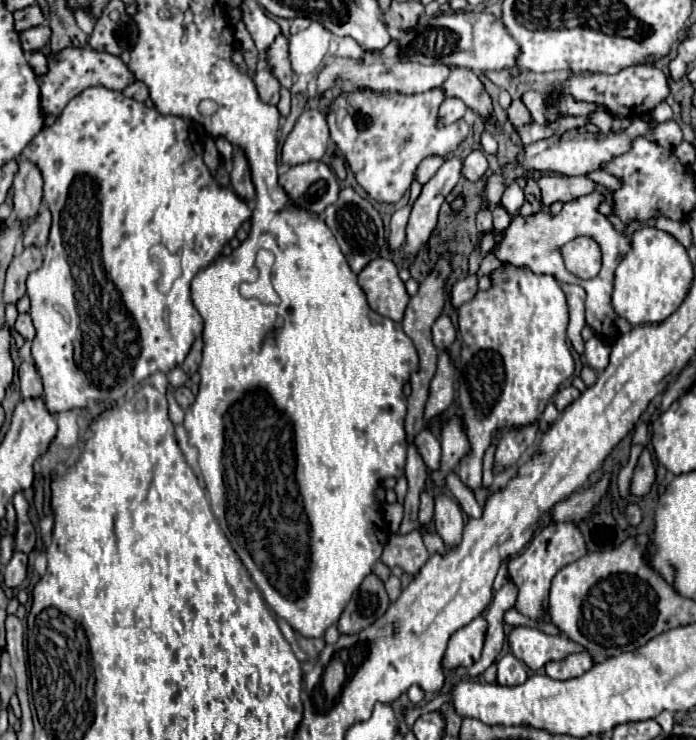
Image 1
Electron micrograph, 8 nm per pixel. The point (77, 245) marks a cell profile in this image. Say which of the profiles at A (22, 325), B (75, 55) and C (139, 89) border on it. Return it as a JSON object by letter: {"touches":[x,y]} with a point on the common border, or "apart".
{"A":{"touches":[33,325]},"B":{"touches":[85,89]},"C":{"touches":[131,97]}}

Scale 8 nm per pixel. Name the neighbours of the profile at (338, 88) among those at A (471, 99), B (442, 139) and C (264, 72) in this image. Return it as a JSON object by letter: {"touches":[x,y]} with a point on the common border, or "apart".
{"A":{"touches":[446,77]},"B":{"touches":[387,93]},"C":"apart"}

